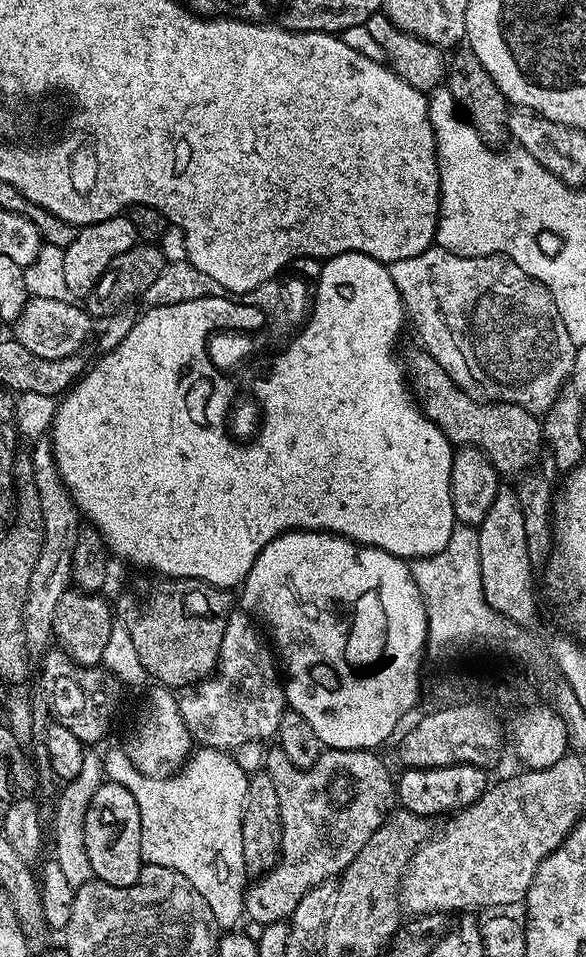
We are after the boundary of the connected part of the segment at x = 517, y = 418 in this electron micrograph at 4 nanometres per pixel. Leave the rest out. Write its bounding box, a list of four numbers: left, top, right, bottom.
[406,350,546,478]

